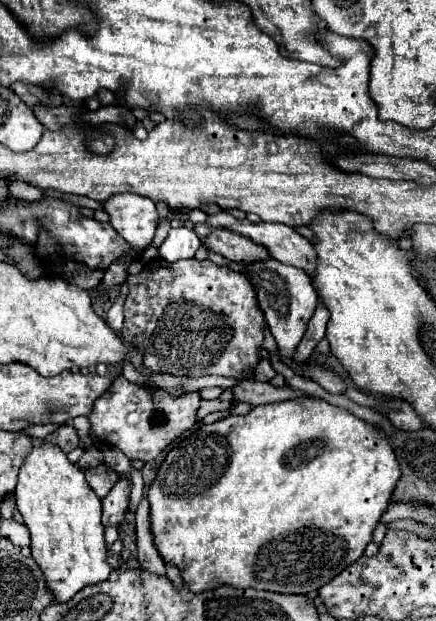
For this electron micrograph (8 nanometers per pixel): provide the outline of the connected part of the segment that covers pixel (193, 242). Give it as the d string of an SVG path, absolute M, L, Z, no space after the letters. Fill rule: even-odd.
M171 228L165 242L159 246L159 256L167 262L177 262L185 258L193 258L199 250L201 240L189 228Z

